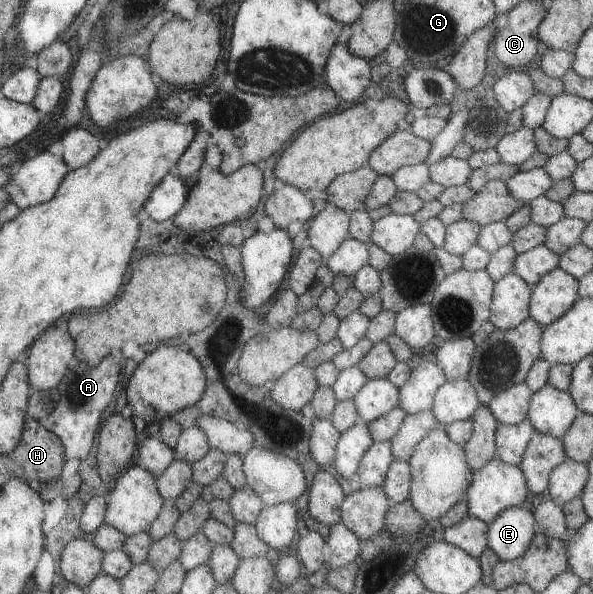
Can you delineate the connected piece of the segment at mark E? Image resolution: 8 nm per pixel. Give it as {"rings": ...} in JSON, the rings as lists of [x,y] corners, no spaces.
{"rings":[[[520,506],[503,509],[487,525],[486,545],[499,561],[520,557],[530,547],[536,530],[532,513]]]}

